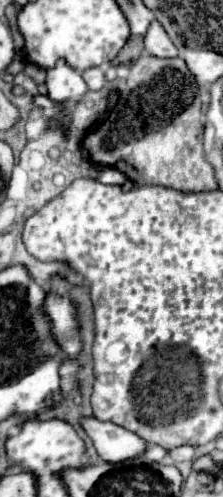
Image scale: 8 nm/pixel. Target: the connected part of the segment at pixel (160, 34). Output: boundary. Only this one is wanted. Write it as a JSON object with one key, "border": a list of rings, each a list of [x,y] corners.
{"border":[[[154,20],[144,36],[144,46],[150,54],[160,56],[160,58],[174,58],[178,56],[176,46],[172,44],[170,36],[166,34],[166,30],[162,28],[162,24],[158,24],[158,20]]]}

